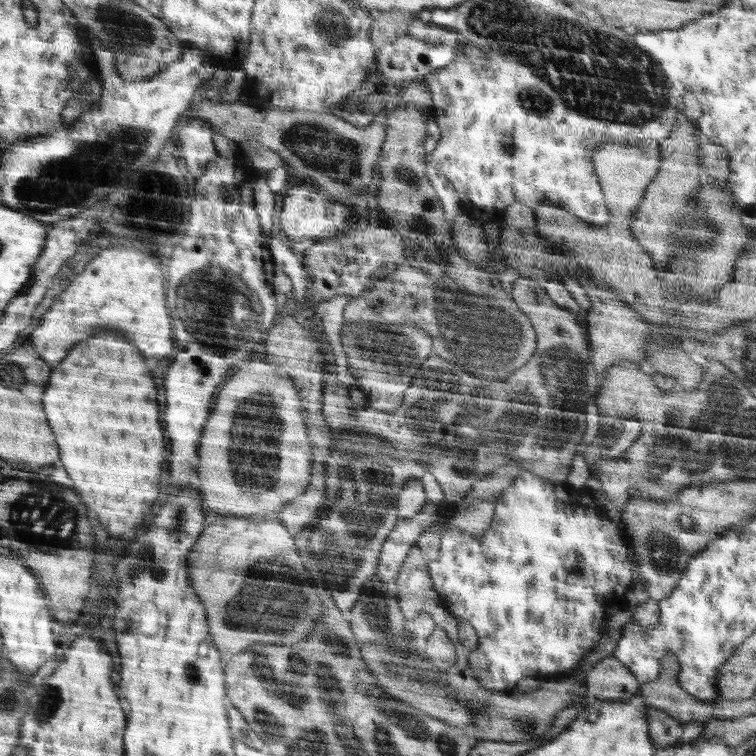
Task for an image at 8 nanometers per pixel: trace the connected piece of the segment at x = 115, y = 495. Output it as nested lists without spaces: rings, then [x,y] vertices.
[[[108,330],[94,336],[92,340],[80,342],[80,346],[76,346],[74,352],[70,354],[70,358],[66,358],[54,370],[52,386],[48,388],[48,394],[46,394],[44,402],[46,402],[48,418],[50,418],[50,422],[56,430],[56,436],[58,436],[58,442],[60,442],[60,448],[62,448],[62,460],[68,466],[70,476],[76,482],[74,486],[82,494],[82,498],[88,502],[88,506],[100,514],[100,518],[102,518],[104,526],[108,528],[108,532],[114,534],[114,536],[122,536],[126,532],[132,532],[140,524],[144,524],[144,518],[146,518],[144,512],[150,510],[150,506],[156,502],[156,498],[160,494],[160,476],[162,476],[164,464],[166,464],[166,438],[164,438],[164,430],[162,430],[160,420],[158,420],[158,396],[156,396],[154,382],[152,382],[152,374],[146,370],[146,364],[144,364],[144,358],[142,358],[140,350],[136,346],[132,346],[130,342],[126,342],[120,334],[110,334]]]

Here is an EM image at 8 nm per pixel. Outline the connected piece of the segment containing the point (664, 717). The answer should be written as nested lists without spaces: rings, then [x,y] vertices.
[[[653,707],[647,708],[645,713],[652,741],[661,747],[672,747],[679,743],[684,726],[678,720]]]

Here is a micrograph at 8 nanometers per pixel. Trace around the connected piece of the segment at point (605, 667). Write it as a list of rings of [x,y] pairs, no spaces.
[[[613,656],[594,663],[585,681],[591,700],[626,701],[639,694],[639,681],[631,670]]]

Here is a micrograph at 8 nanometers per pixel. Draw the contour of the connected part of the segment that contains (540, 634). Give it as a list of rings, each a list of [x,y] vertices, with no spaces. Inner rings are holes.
[[[530,472],[520,474],[499,496],[493,524],[479,537],[444,525],[459,510],[456,502],[442,506],[445,509],[439,512],[443,529],[439,556],[429,561],[432,589],[450,614],[475,627],[479,646],[469,651],[469,666],[479,685],[492,692],[505,692],[522,678],[579,672],[578,661],[597,650],[608,632],[610,617],[615,610],[625,608],[626,592],[638,582],[637,556],[622,536],[620,524],[600,515],[586,487],[570,489],[571,501],[567,503],[554,490],[556,486],[546,479]]]

